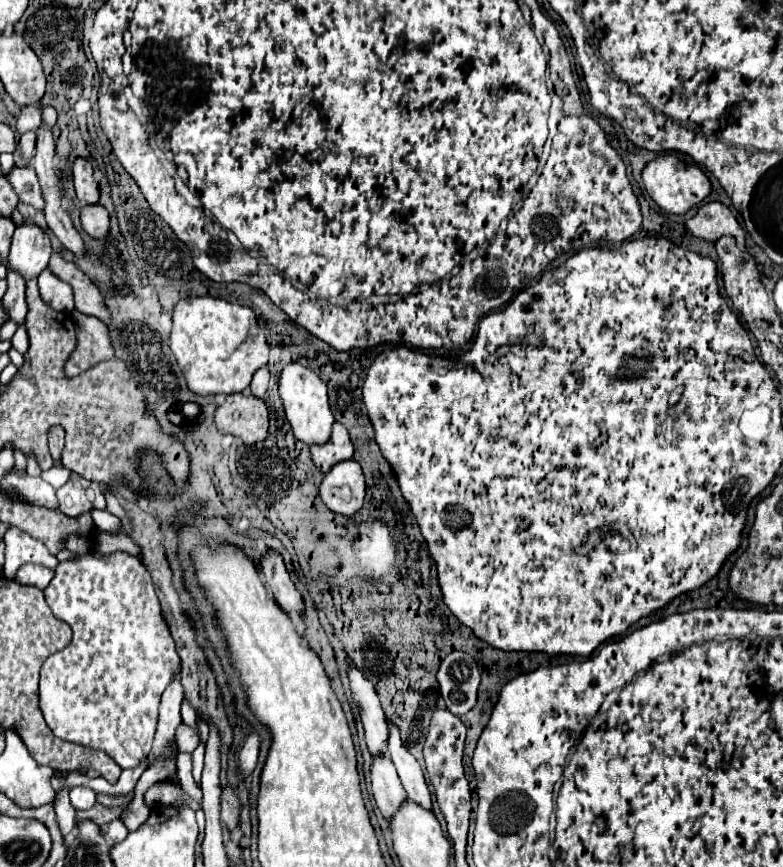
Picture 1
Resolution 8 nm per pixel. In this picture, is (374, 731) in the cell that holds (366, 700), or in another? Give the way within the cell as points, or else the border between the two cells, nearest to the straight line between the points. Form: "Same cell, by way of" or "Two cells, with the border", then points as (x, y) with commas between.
Same cell, by way of (371, 716)

